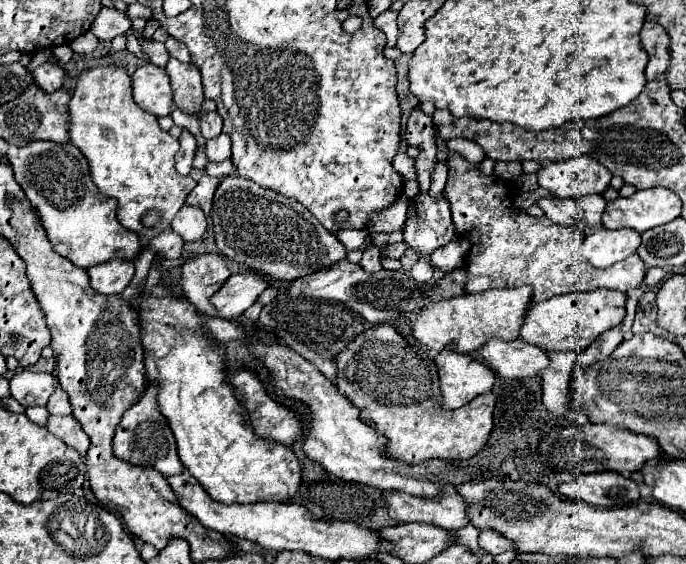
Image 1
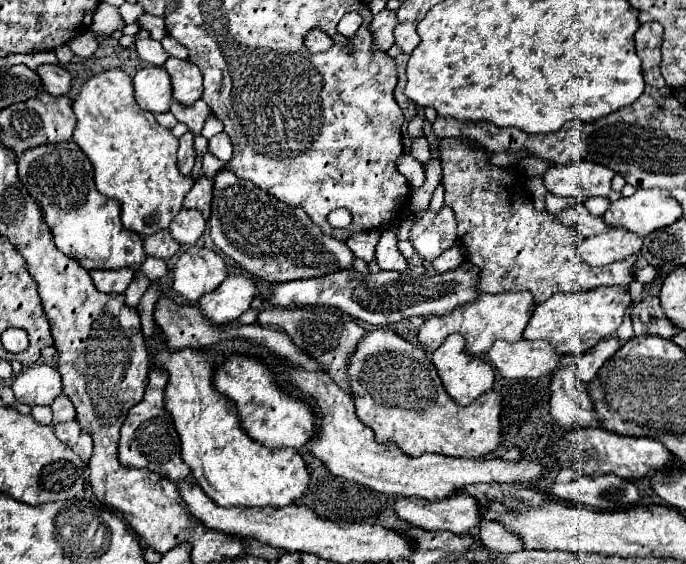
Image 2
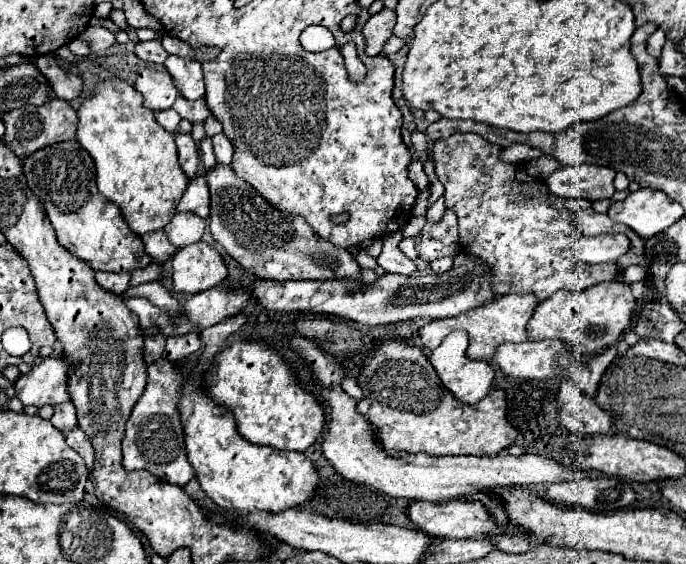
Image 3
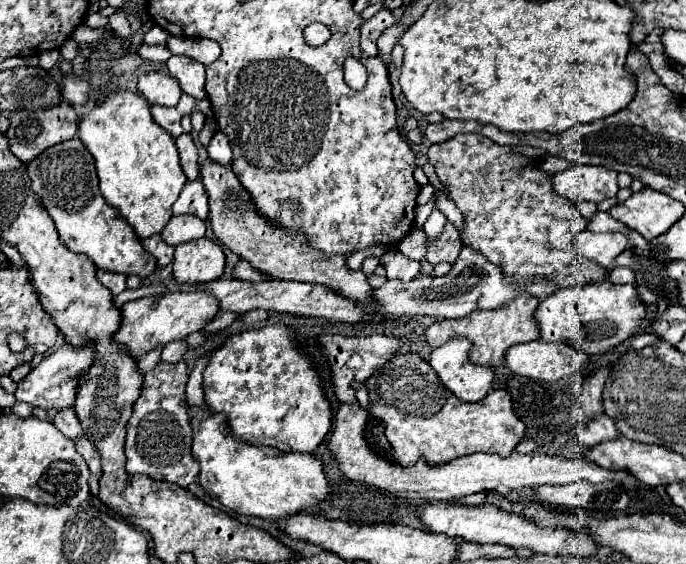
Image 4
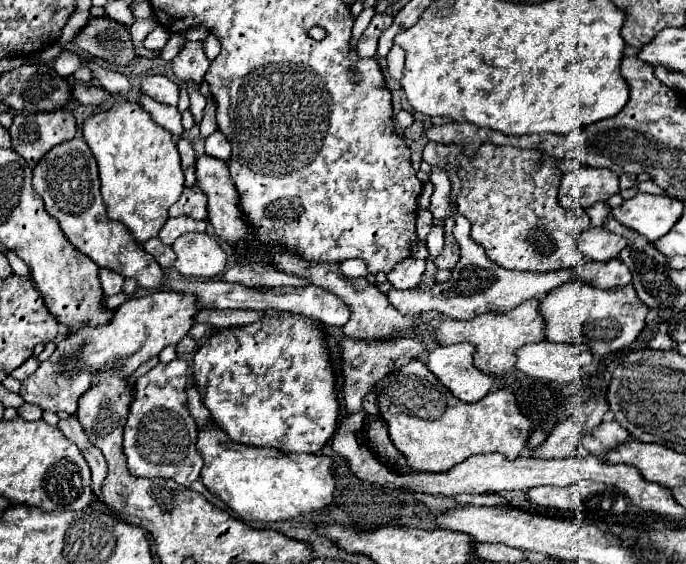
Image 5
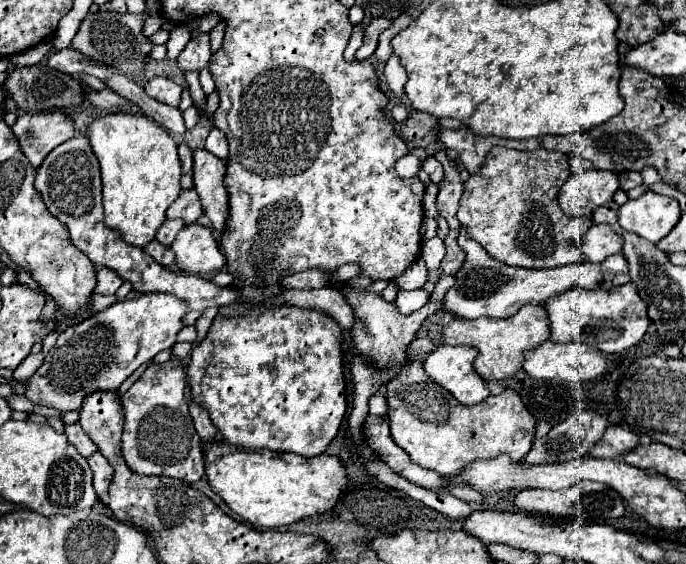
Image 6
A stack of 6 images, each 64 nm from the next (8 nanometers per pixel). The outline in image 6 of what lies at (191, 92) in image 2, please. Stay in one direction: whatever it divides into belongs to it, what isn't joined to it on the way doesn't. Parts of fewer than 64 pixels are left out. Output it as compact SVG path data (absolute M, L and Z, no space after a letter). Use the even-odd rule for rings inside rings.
M202 32L196 38L188 42L184 52L178 56L178 64L182 72L186 70L202 70L210 62L212 50L210 50L210 34Z

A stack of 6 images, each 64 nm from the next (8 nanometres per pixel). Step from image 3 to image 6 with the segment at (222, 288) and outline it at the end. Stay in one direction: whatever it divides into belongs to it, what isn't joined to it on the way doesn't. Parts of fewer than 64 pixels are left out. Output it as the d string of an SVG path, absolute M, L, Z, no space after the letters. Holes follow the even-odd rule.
M142 294L68 326L46 354L44 364L30 376L26 398L40 406L68 412L80 410L88 394L118 390L140 364L174 346L186 312L186 304L172 294Z

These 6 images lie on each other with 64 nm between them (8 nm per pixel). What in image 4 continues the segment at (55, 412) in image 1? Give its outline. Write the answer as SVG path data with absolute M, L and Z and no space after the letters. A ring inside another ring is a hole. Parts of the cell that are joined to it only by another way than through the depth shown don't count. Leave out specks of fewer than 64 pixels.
M68 408L68 410L60 410L54 418L52 418L52 422L54 422L54 426L58 426L68 438L82 438L84 436L84 430L80 428L80 422L78 422L78 418L76 418L76 412L72 410L72 408Z

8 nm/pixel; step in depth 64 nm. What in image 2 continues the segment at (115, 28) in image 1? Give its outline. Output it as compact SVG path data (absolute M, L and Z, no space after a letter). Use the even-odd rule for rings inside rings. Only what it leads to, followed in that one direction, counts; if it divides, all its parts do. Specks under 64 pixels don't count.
M100 4L94 14L94 22L90 25L90 30L96 34L112 34L114 30L122 30L125 25L114 6Z

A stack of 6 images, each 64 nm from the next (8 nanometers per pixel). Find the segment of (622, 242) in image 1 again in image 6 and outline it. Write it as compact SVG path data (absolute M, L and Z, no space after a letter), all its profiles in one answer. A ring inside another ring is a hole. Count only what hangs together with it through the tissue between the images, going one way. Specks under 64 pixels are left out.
M594 224L584 234L584 238L576 240L576 246L582 250L588 262L602 262L612 254L622 250L622 236L610 224Z

